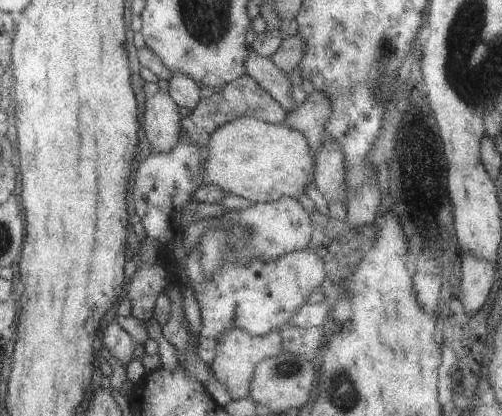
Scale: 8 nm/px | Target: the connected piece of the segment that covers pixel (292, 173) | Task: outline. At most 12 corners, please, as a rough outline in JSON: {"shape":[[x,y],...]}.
{"shape":[[240,117],[204,143],[198,177],[228,197],[296,199],[312,151]]}

